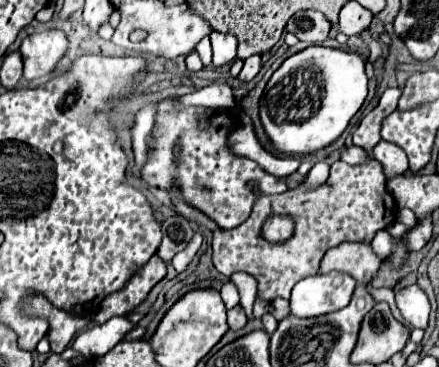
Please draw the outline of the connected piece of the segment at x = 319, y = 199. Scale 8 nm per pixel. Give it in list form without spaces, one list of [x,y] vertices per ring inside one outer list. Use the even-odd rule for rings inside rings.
[[[388,88],[382,94],[378,106],[368,116],[364,116],[362,124],[354,132],[354,144],[362,146],[368,152],[370,156],[368,162],[360,166],[334,162],[330,168],[330,178],[318,188],[296,188],[276,196],[259,195],[254,205],[260,206],[256,206],[256,210],[251,213],[252,216],[246,222],[232,230],[222,230],[222,228],[214,230],[212,262],[216,270],[224,276],[232,276],[234,272],[246,272],[254,276],[258,282],[256,296],[260,300],[266,300],[266,302],[272,302],[276,298],[288,300],[290,290],[298,280],[318,274],[320,260],[328,248],[334,248],[342,242],[366,240],[366,244],[370,244],[378,230],[384,230],[390,222],[394,222],[386,218],[386,210],[392,204],[392,198],[386,190],[382,166],[372,156],[372,148],[380,142],[380,124],[390,112],[396,110],[400,92],[402,88]],[[272,212],[290,214],[296,222],[294,236],[280,246],[268,244],[260,234],[264,214],[272,214]]]

